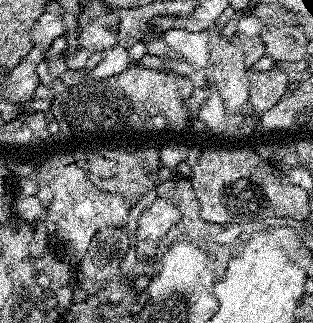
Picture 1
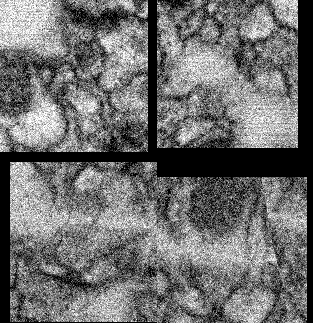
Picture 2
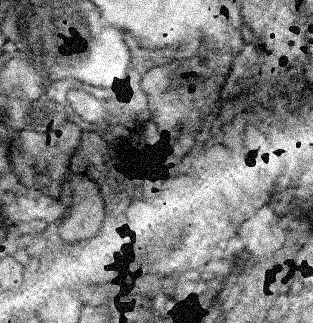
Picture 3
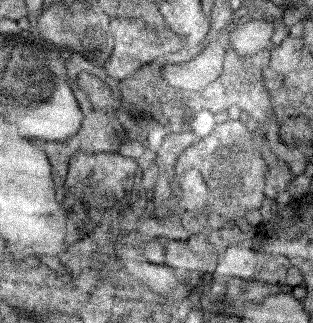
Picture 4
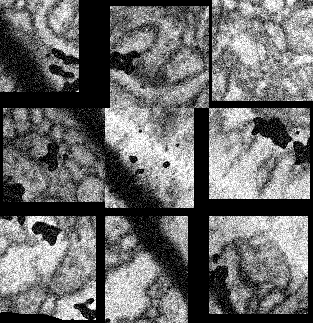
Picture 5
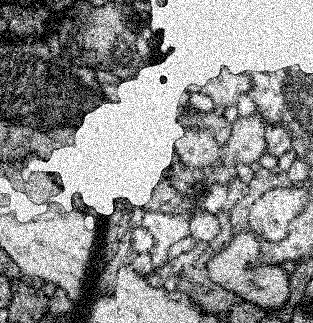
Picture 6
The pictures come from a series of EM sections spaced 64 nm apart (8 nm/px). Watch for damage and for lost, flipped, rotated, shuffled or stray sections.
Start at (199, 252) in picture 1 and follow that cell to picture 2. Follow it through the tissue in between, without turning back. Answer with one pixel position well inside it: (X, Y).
(8, 91)

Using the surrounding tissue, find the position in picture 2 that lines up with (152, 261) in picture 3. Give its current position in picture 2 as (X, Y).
(241, 190)

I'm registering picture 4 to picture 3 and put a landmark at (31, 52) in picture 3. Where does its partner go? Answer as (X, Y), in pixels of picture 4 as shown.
(33, 44)

